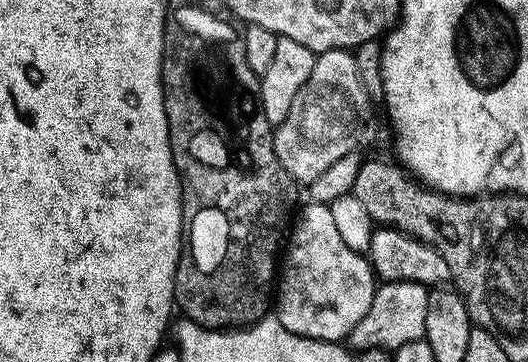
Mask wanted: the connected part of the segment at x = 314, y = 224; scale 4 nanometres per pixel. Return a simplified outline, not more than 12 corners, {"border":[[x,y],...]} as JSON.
{"border":[[326,203],[289,232],[277,318],[339,342],[373,306],[377,272]]}

